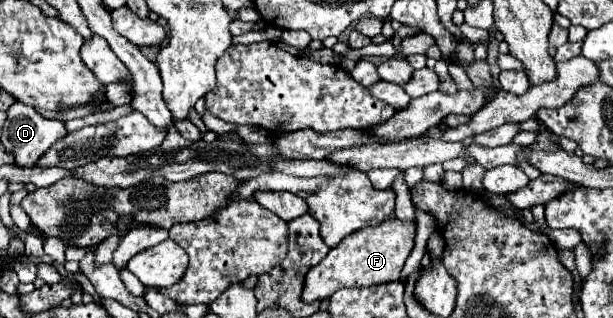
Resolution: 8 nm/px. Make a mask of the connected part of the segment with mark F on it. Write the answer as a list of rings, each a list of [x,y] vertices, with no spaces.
[[[398,218],[384,220],[374,228],[362,228],[346,236],[336,248],[332,248],[326,258],[310,268],[302,292],[302,300],[314,302],[332,296],[344,286],[374,286],[382,282],[394,282],[400,276],[400,270],[414,248],[416,224],[406,224]]]

